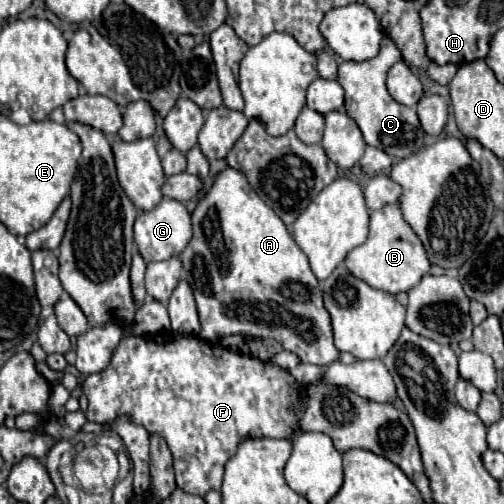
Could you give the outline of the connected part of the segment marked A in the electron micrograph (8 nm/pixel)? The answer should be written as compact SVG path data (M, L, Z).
M234 168L222 170L210 192L198 202L192 212L194 236L182 252L182 278L190 284L198 316L200 316L200 338L212 342L214 336L222 338L228 334L244 334L252 338L274 338L284 350L296 352L302 362L310 364L332 364L338 360L338 350L332 342L332 328L328 326L328 310L324 308L322 292L316 276L308 266L306 254L288 234L284 222L268 208L260 196L250 188L242 172Z

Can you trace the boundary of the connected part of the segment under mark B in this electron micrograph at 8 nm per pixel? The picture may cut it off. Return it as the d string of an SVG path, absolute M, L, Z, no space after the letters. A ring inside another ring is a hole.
M386 204L384 208L374 210L370 214L368 240L362 246L350 250L344 264L350 274L364 280L372 288L384 290L388 294L408 292L414 284L418 284L418 280L422 280L424 274L430 272L426 250L422 248L422 242L418 240L414 230L402 218L398 204Z

